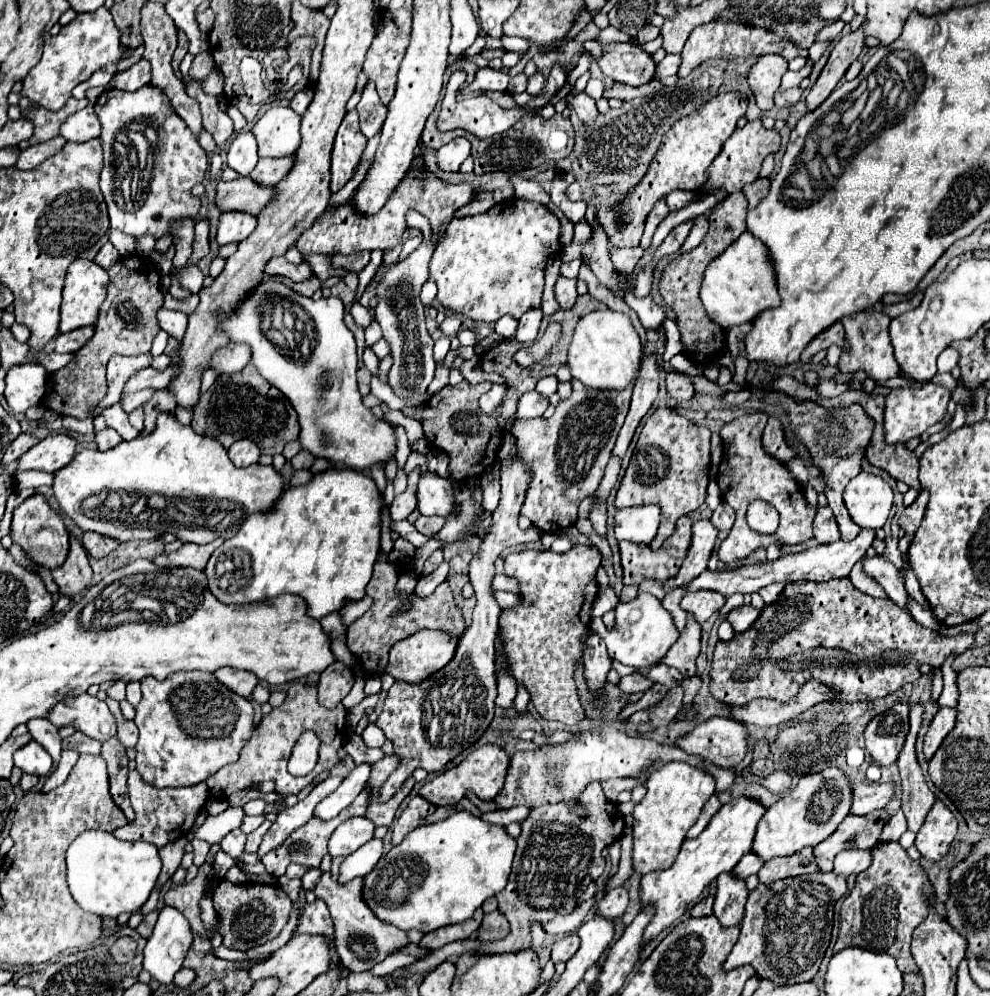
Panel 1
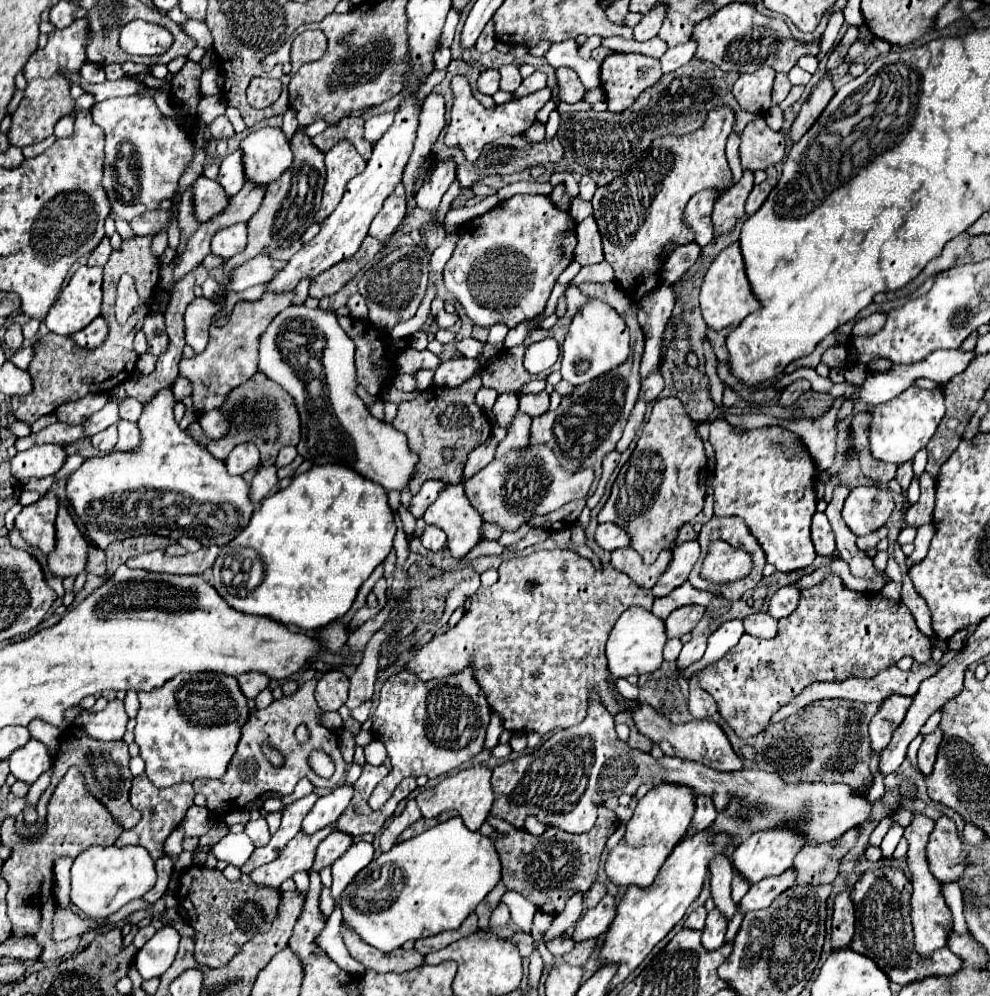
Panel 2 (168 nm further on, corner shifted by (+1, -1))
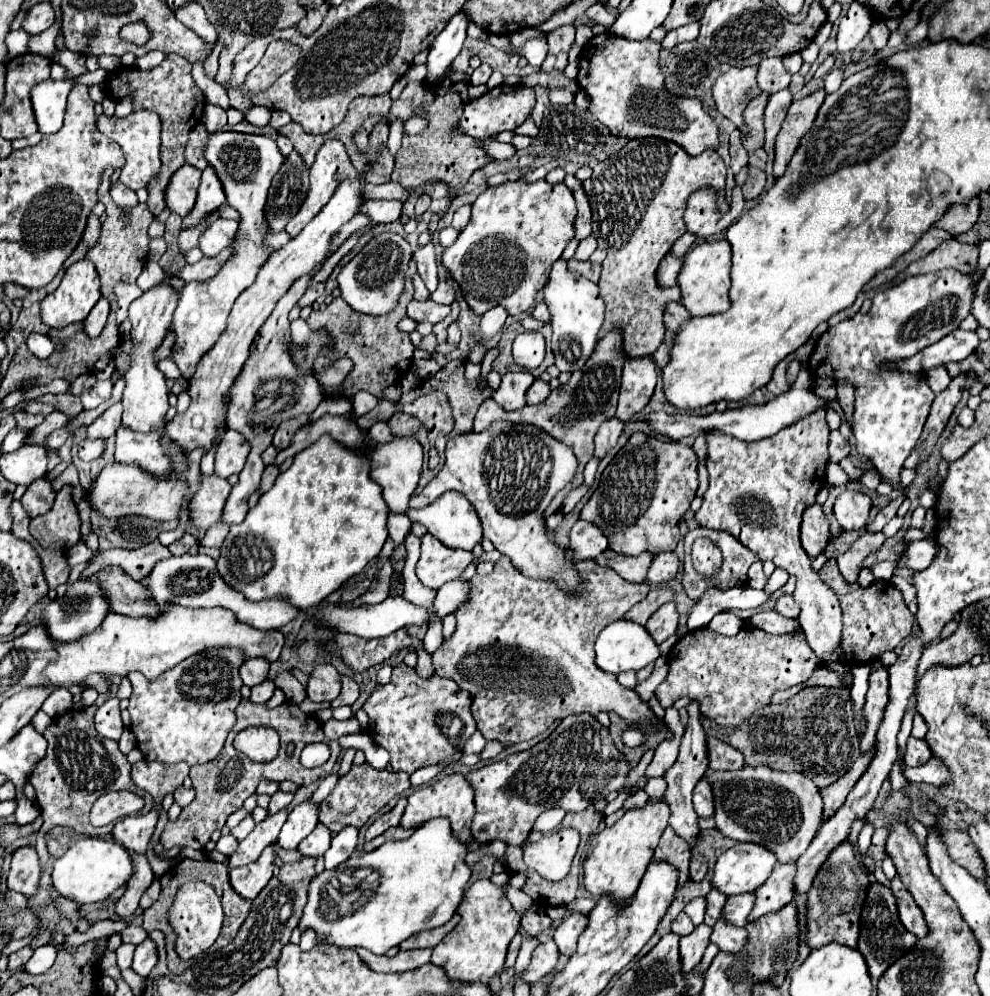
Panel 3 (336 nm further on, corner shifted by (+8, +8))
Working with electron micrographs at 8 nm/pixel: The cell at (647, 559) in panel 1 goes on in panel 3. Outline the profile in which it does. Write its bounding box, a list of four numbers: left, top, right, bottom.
[596,549,652,583]

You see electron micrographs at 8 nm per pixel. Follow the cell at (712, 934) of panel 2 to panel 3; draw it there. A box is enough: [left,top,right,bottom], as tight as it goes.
[680,925,712,973]

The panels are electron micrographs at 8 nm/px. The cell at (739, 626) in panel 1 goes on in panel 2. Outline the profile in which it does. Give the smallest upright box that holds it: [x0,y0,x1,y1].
[743,612,777,638]

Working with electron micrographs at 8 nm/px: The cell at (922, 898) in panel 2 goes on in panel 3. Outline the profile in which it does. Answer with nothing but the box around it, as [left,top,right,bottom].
[890,877,926,937]

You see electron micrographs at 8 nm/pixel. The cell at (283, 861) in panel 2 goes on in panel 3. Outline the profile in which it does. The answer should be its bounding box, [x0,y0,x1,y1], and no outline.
[230,845,274,901]

